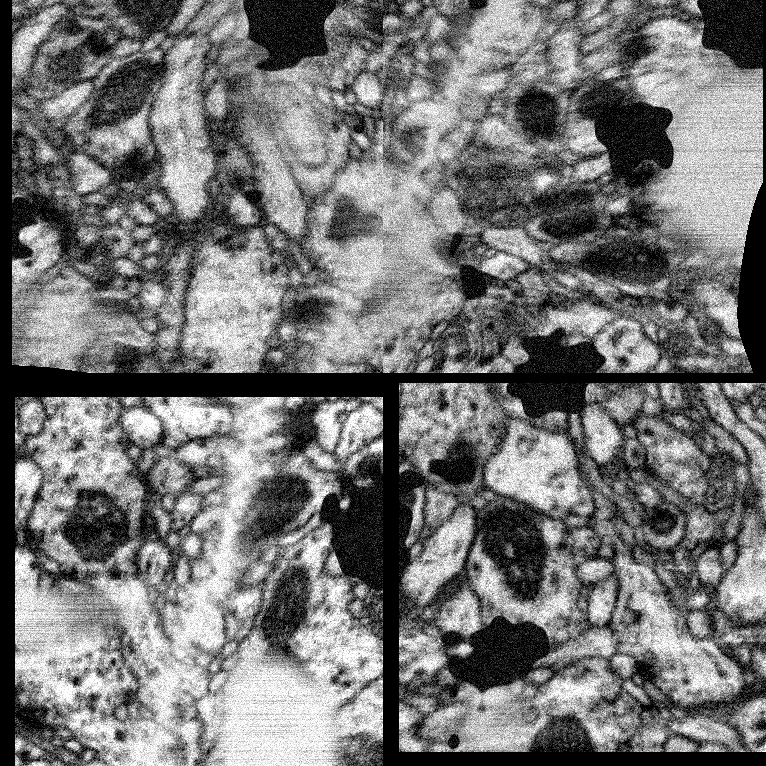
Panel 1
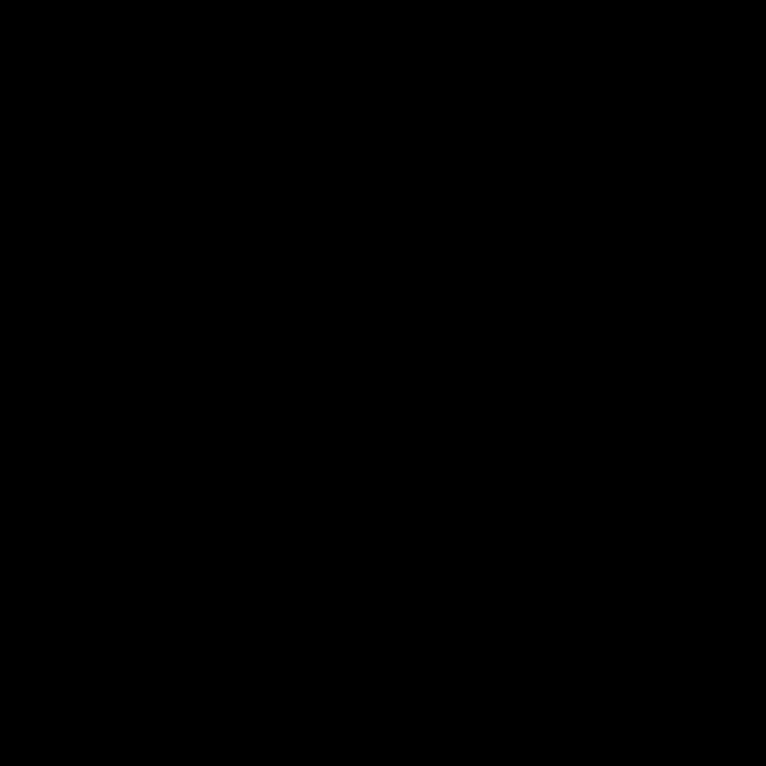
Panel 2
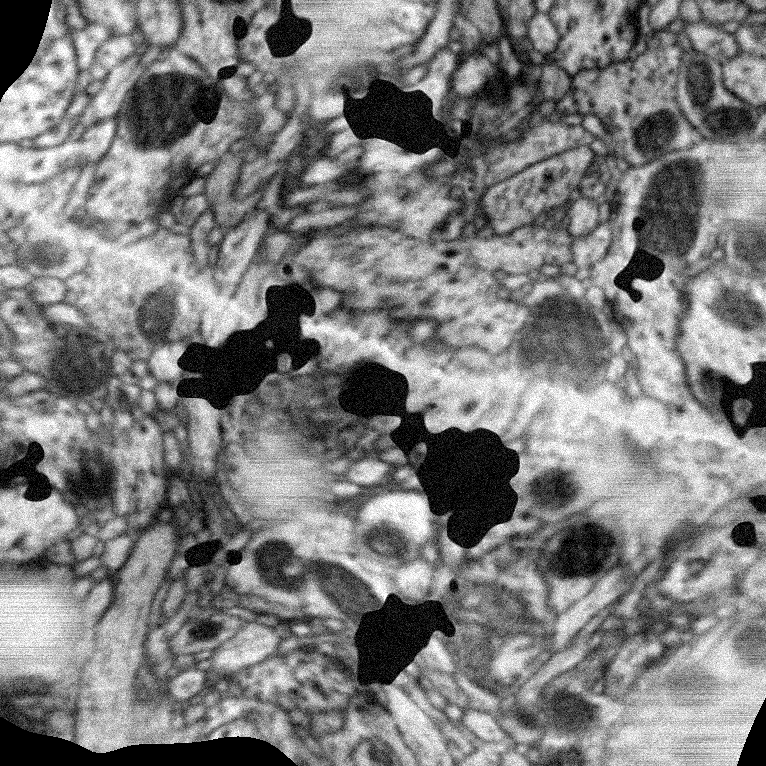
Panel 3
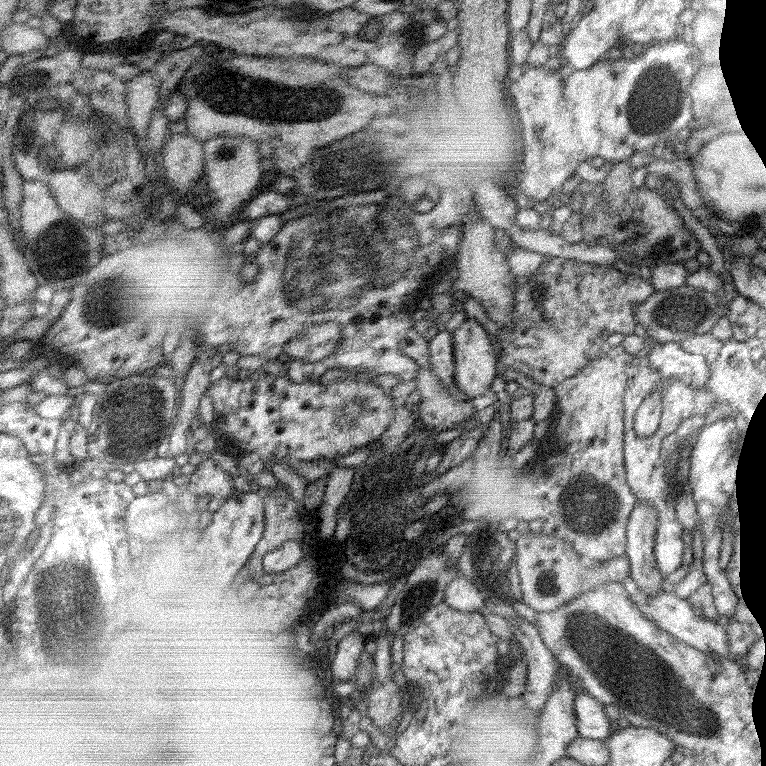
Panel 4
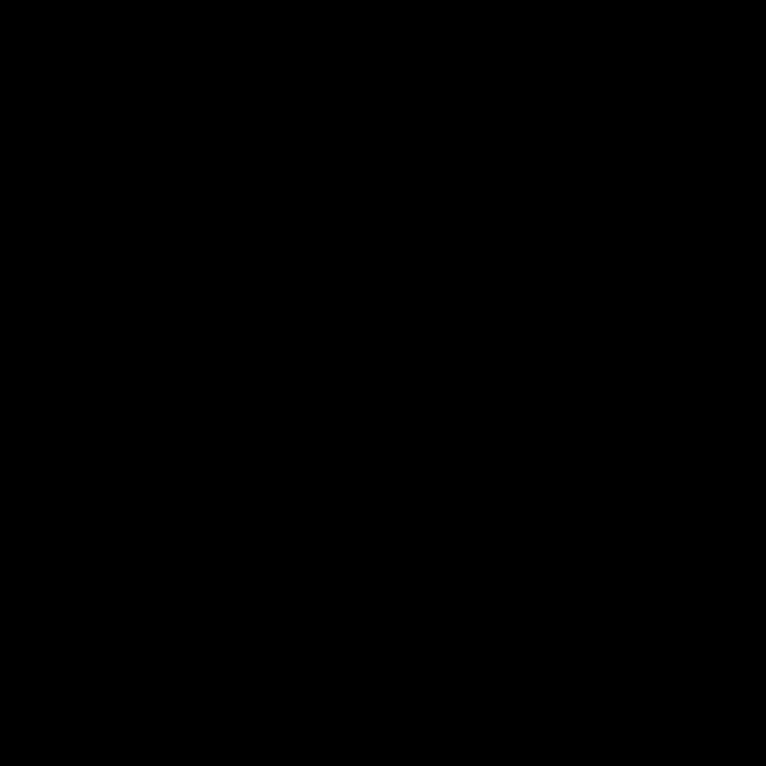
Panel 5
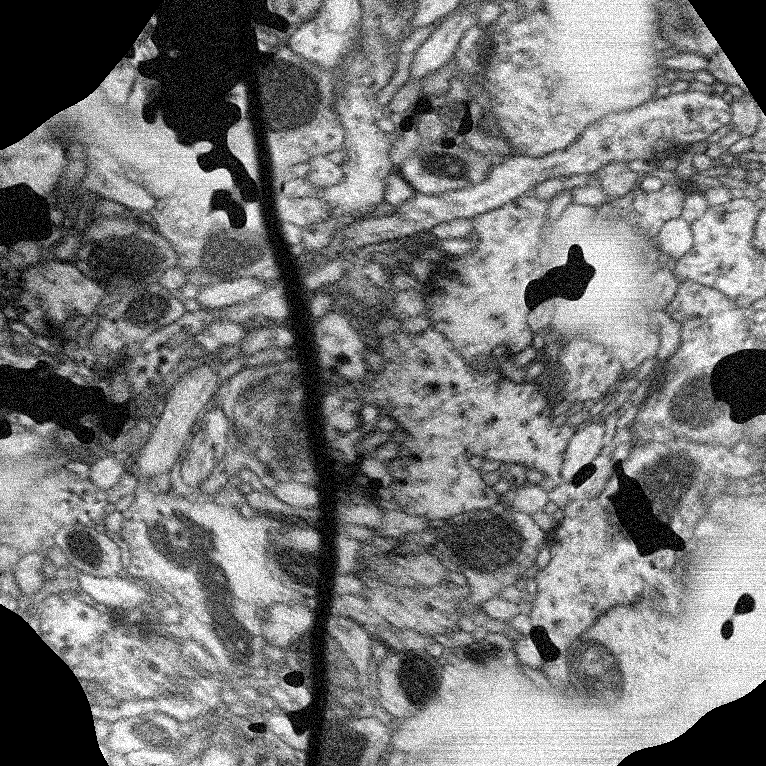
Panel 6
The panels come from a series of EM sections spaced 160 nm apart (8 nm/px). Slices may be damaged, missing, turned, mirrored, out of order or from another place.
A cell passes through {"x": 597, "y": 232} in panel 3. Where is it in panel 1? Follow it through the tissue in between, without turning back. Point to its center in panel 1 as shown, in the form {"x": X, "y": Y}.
{"x": 239, "y": 612}

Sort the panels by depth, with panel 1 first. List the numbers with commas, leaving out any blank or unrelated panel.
1, 6, 3, 4

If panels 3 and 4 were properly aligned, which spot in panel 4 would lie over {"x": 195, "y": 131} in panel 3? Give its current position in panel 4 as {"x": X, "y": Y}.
{"x": 552, "y": 482}

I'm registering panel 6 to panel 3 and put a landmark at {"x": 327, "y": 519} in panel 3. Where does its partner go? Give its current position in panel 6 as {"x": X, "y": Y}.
{"x": 241, "y": 522}

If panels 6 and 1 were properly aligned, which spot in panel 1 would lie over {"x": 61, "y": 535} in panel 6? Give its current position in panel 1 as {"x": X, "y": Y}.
{"x": 274, "y": 322}

